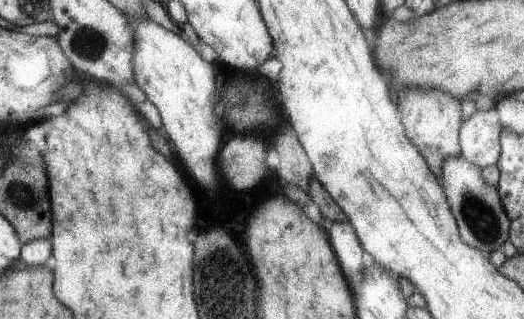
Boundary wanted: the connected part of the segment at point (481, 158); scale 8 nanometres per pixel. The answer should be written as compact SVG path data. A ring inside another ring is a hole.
M495 105L488 110L476 110L463 121L462 129L459 131L463 156L481 168L496 165L502 153L503 128L502 121L499 119L499 111Z

